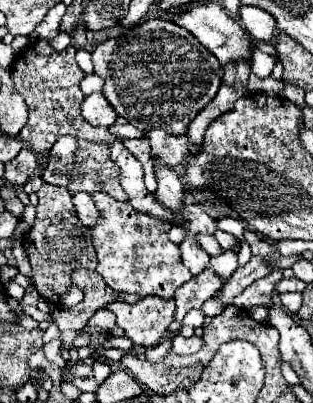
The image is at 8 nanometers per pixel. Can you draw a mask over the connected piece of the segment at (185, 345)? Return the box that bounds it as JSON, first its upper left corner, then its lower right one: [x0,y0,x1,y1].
[172,335,202,355]

